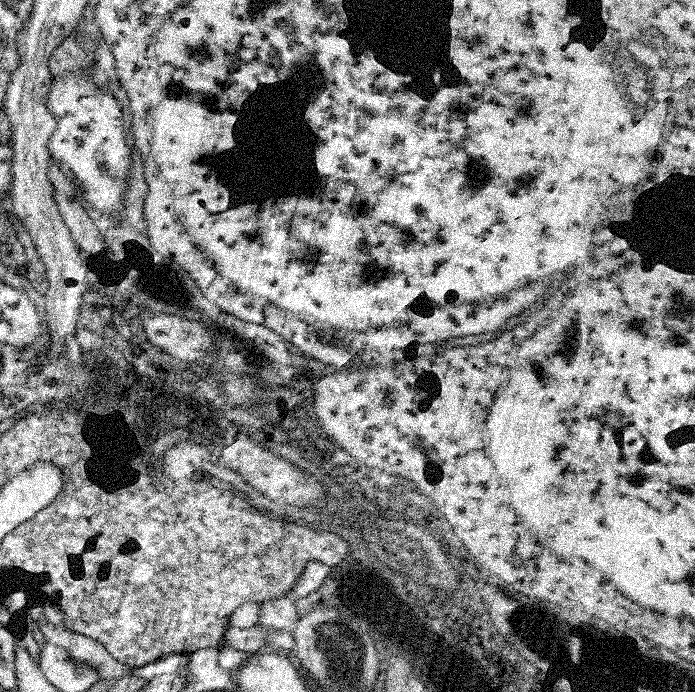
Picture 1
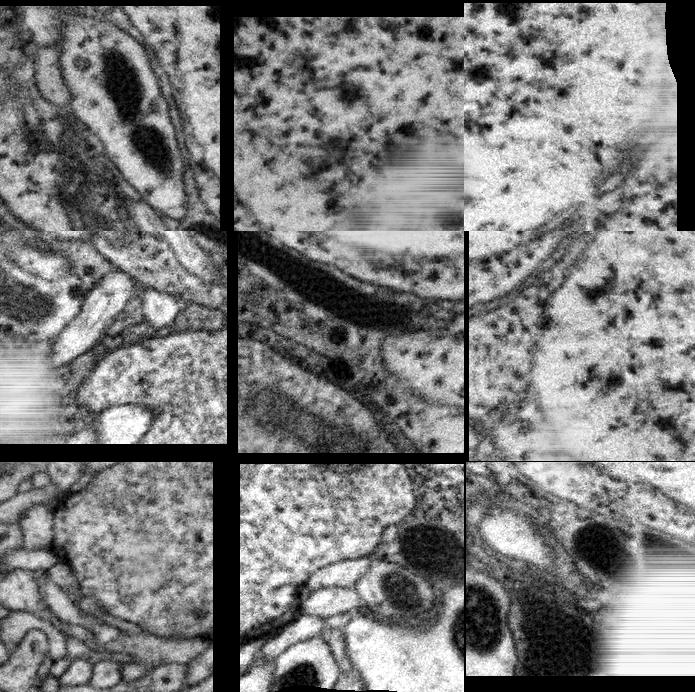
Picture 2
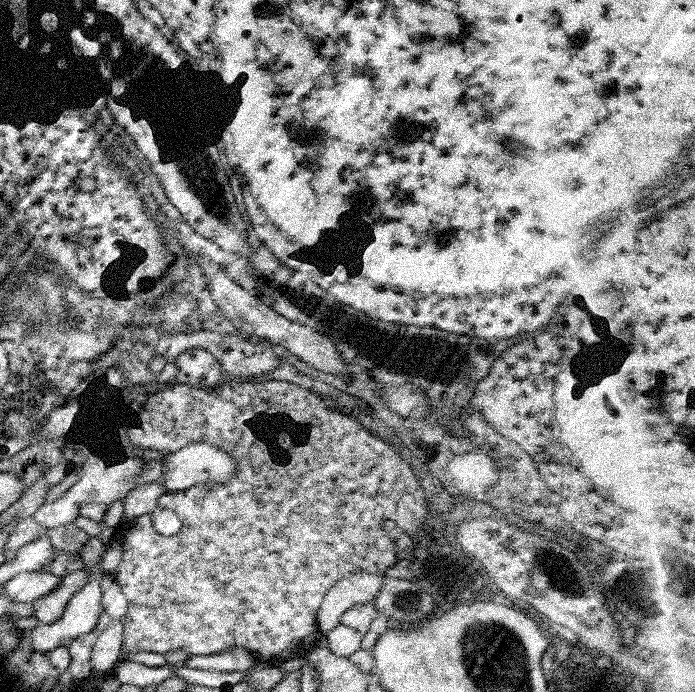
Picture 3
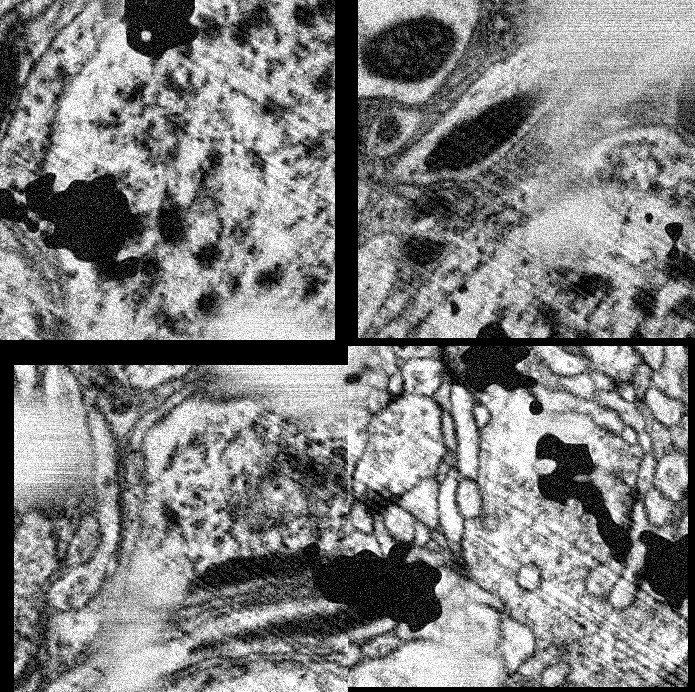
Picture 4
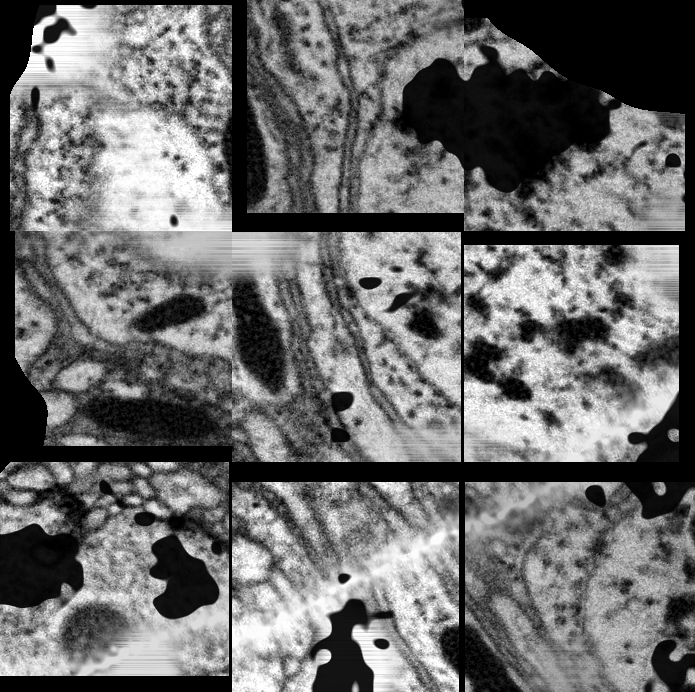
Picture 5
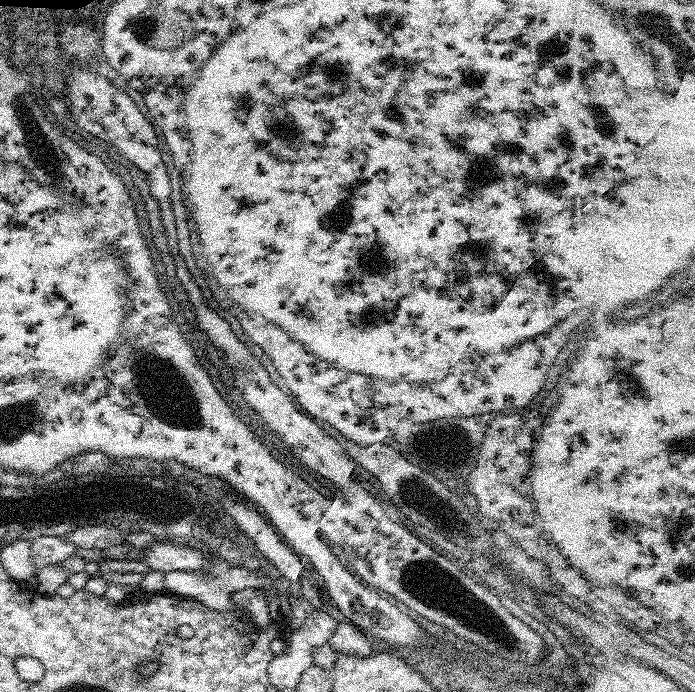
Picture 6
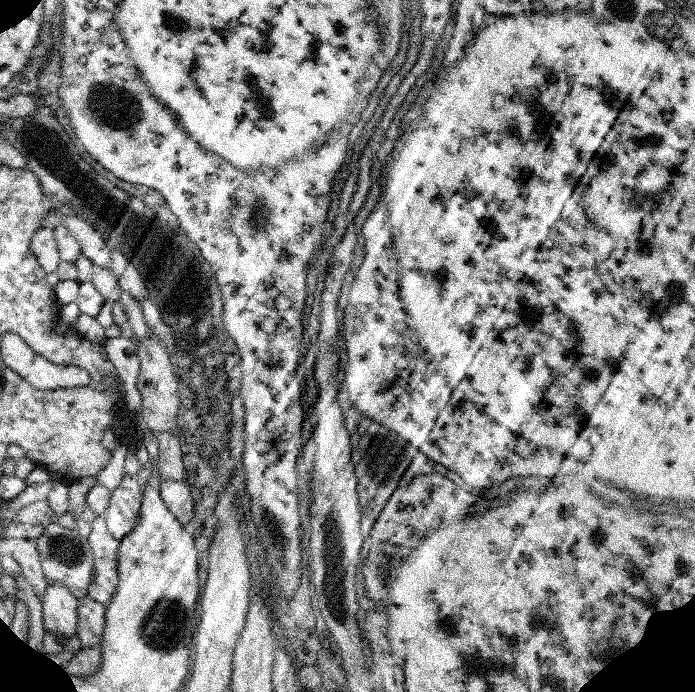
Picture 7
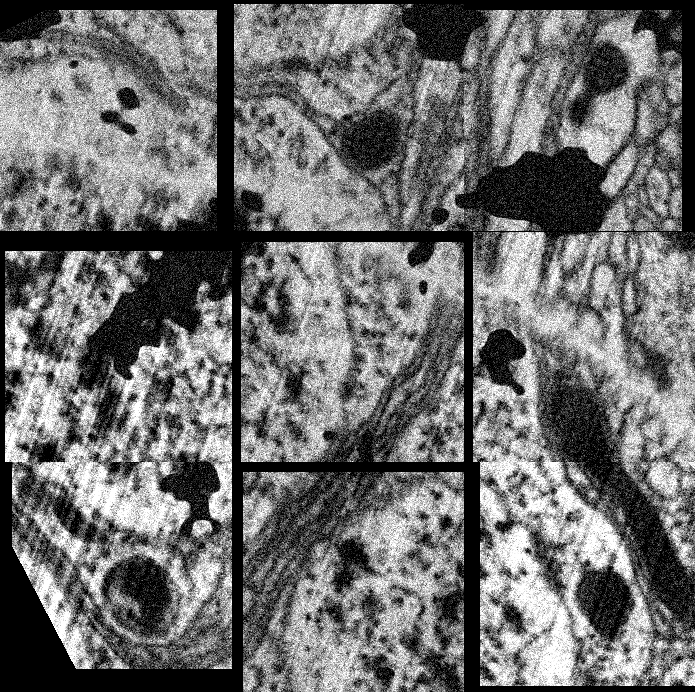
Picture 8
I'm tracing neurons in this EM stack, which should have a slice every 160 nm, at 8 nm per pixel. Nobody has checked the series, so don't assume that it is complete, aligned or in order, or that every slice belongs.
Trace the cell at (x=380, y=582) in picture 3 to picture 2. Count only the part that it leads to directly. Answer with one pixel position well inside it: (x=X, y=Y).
(x=345, y=573)

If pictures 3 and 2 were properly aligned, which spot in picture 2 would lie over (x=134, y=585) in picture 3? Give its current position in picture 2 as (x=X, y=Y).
(x=87, y=553)

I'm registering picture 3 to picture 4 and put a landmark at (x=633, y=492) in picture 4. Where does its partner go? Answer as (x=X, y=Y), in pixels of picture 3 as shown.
(x=180, y=497)

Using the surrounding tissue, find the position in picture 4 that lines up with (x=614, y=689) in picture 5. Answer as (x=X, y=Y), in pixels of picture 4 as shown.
(x=527, y=228)

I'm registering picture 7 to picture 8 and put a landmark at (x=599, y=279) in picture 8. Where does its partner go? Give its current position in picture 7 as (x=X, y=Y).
(x=133, y=399)

